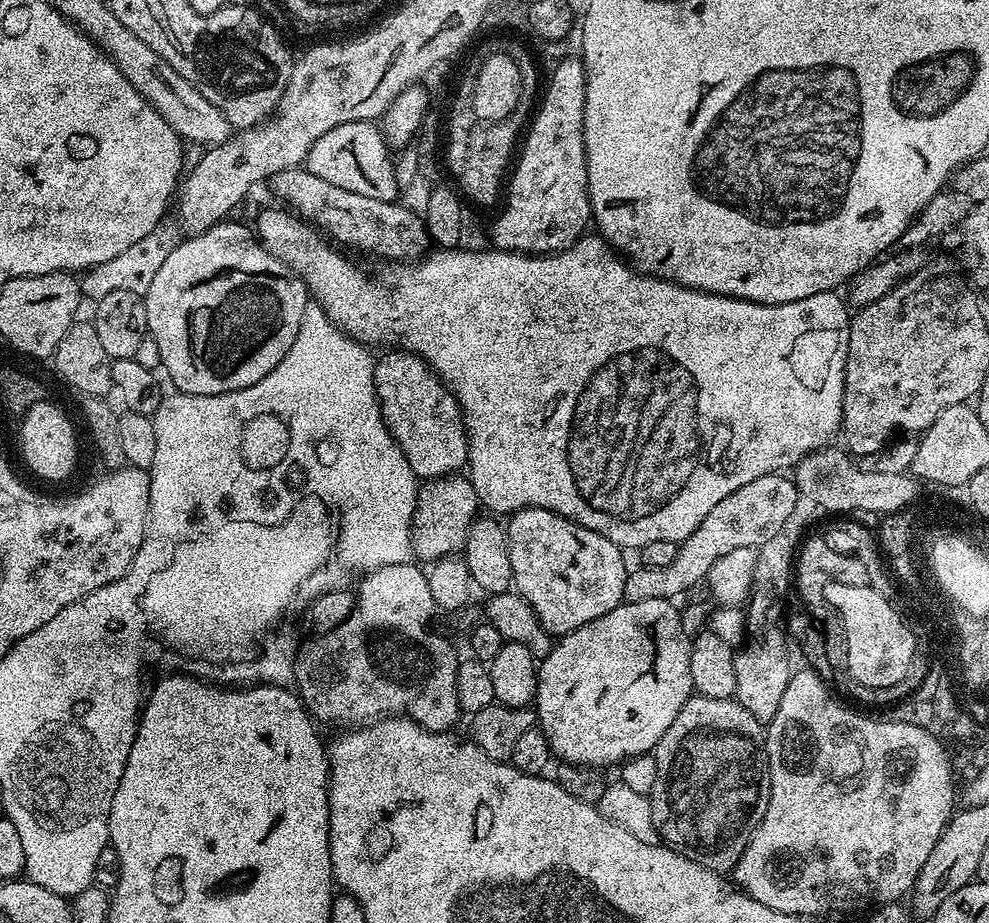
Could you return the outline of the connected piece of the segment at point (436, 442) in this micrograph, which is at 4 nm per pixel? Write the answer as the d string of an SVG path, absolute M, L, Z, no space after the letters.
M388 350L384 357L376 360L374 390L388 433L398 442L402 454L406 454L410 462L412 471L421 481L434 480L437 476L451 476L459 473L467 465L468 431L464 429L460 407L456 405L456 399L452 397L447 386L419 356L403 350Z

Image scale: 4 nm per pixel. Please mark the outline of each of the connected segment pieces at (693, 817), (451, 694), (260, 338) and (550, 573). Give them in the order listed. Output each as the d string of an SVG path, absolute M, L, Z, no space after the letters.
M693 694L682 706L678 718L670 722L670 730L662 734L662 738L656 743L654 755L658 762L658 778L654 782L654 790L650 797L652 801L652 813L654 814L654 826L660 832L660 839L669 848L681 852L686 858L698 862L706 870L714 870L721 874L728 874L735 869L736 863L742 858L754 830L762 822L766 814L766 806L770 802L770 770L768 769L768 754L766 751L766 728L761 720L754 718L746 706L742 706L735 698L710 698Z
M415 563L407 564L391 564L390 566L382 566L376 568L372 572L367 573L363 577L364 580L360 585L354 588L355 604L353 610L345 621L339 626L330 629L329 632L317 635L317 640L312 640L309 644L300 644L298 655L296 658L296 679L295 687L298 689L298 695L305 708L317 721L325 720L328 724L344 724L340 726L360 726L365 722L371 722L381 714L403 714L409 720L428 728L431 732L446 732L455 729L456 719L462 716L462 709L458 702L458 694L456 693L456 665L458 663L458 655L452 649L452 644L444 636L439 636L428 623L432 620L432 612L434 613L434 605L430 598L430 586L428 585L428 577L423 567L417 566Z
M228 223L215 224L213 228L208 228L202 234L184 238L181 244L179 241L173 247L169 257L166 258L166 262L163 262L159 267L158 274L154 275L154 282L150 283L150 290L143 296L146 322L148 323L147 335L152 336L154 342L158 342L160 368L163 371L168 371L168 376L172 379L173 389L176 392L209 396L210 394L226 394L234 390L242 390L246 386L254 386L254 382L266 378L266 374L270 374L270 370L274 370L278 366L278 362L282 362L282 358L286 358L290 346L294 346L294 342L298 338L298 330L304 321L304 311L310 307L308 288L305 287L299 276L291 272L288 266L278 258L274 258L274 254L267 252L249 229L247 232L240 224Z
M523 508L520 512L511 513L509 520L512 521L507 521L506 531L515 591L530 602L538 622L553 637L564 636L578 630L578 626L586 626L586 622L594 622L594 618L602 618L602 614L610 614L610 610L624 600L624 583L629 569L624 568L625 553L610 542L610 538L541 508Z

